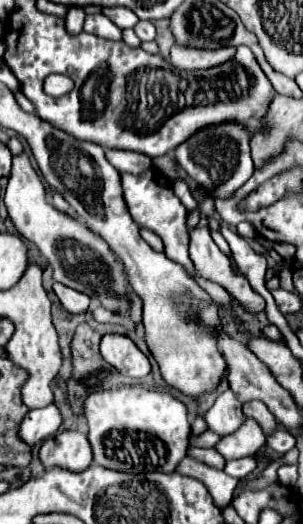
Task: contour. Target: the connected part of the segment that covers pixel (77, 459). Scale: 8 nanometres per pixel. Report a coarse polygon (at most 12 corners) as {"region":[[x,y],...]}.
{"region":[[81,432],[47,438],[39,450],[45,470],[83,472],[91,446]]}

